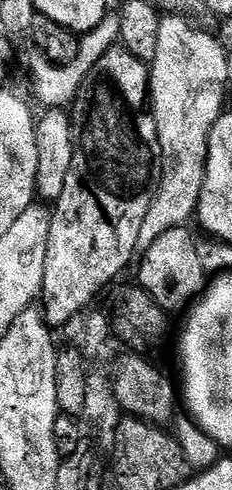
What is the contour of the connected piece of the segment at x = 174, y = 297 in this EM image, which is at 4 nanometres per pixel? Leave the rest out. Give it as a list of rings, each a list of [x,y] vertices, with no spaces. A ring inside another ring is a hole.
[[[186,226],[173,227],[167,233],[161,233],[151,245],[149,245],[138,260],[139,279],[138,286],[153,297],[155,304],[168,313],[182,312],[190,308],[191,304],[203,294],[208,282],[209,272],[205,265],[201,265],[201,253],[197,239],[187,232]]]

